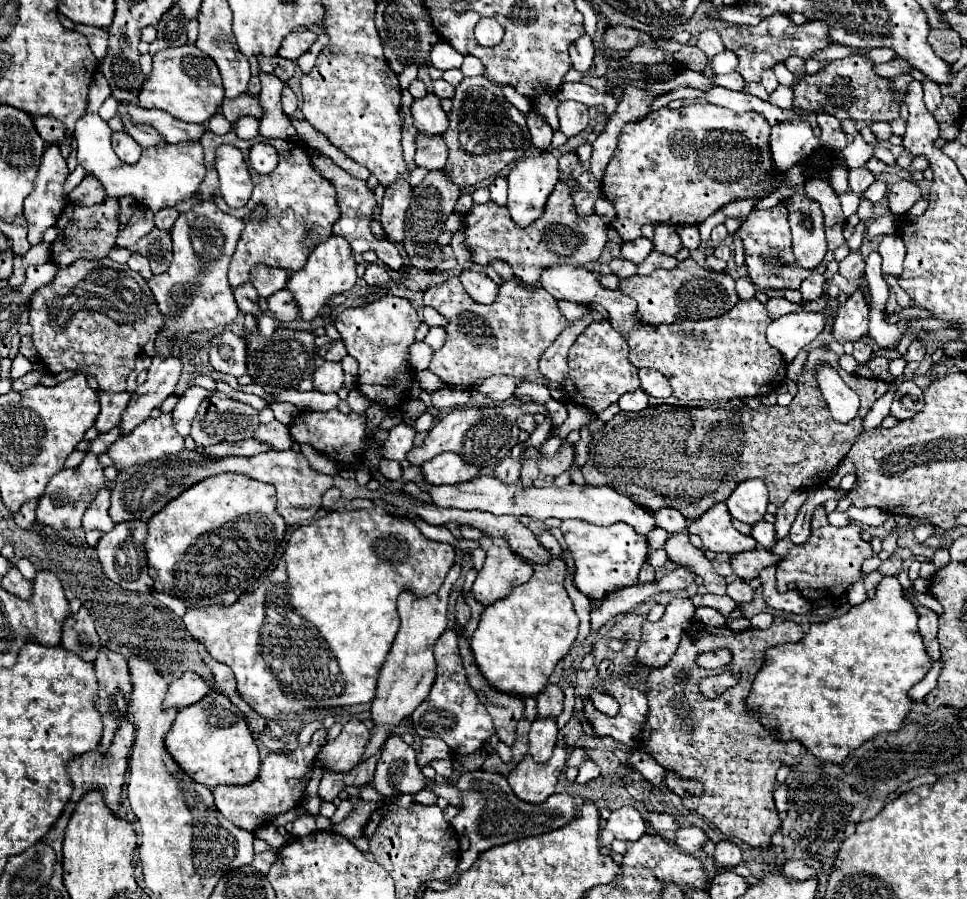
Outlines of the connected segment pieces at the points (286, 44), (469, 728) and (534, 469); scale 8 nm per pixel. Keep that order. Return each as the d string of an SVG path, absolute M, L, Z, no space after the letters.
M295 31L295 33L289 33L283 43L281 43L281 49L279 49L279 57L283 59L291 59L291 61L297 61L309 47L311 43L315 41L315 33L313 31Z
M447 629L437 639L433 653L435 653L435 661L437 661L435 683L431 687L429 697L411 715L413 729L419 737L439 737L439 739L443 739L449 745L449 749L453 751L453 755L457 759L463 759L469 753L479 751L483 747L483 743L495 733L493 721L491 721L491 715L487 713L485 705L477 699L475 691L469 689L467 673L465 673L462 663L455 631Z
M525 459L523 461L523 469L521 469L521 481L523 481L523 485L531 485L533 479L537 479L537 475L539 475L537 461L535 459Z

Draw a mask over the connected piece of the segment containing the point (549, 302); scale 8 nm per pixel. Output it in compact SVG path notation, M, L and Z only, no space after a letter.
M495 261L493 267L505 281L492 304L475 303L457 277L425 291L425 305L449 319L449 325L445 327L447 341L435 351L429 371L445 385L461 389L475 389L475 385L481 383L479 379L493 375L513 375L537 385L547 385L549 381L539 373L539 357L553 343L553 335L559 335L559 329L563 329L563 315L545 289L527 291L503 261Z

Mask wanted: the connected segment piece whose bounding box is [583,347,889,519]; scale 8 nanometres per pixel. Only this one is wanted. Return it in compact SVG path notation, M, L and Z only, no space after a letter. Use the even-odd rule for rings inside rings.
M811 349L809 359L805 365L805 373L799 375L799 393L793 397L789 407L765 407L759 405L757 409L749 407L733 407L727 401L715 403L711 407L703 409L669 409L663 405L657 407L647 407L641 413L617 413L609 423L601 425L599 431L593 433L591 449L589 449L589 461L583 467L583 477L587 479L589 485L601 487L607 485L615 489L617 493L631 497L637 505L645 509L659 509L659 507L673 507L681 511L683 517L687 519L697 519L701 517L711 505L725 501L731 491L745 479L759 477L765 481L769 489L769 501L777 507L787 501L787 497L797 491L797 489L815 489L819 485L825 485L831 469L849 453L851 445L855 443L855 437L863 433L861 421L873 407L873 403L887 393L889 383L879 381L879 379L865 379L859 375L851 375L843 371L837 363L839 355L831 349ZM821 365L831 365L843 381L859 395L861 399L861 409L859 415L849 421L849 423L837 423L829 409L827 401L821 395L819 383L815 379L815 371Z

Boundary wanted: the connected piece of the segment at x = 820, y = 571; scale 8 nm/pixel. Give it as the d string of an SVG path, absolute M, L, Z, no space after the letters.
M819 507L813 515L813 529L811 529L809 541L793 547L783 557L783 561L776 565L776 588L779 592L784 593L788 590L789 583L795 583L805 599L817 601L827 595L841 595L847 591L849 585L863 579L867 585L867 595L871 599L873 589L879 585L879 581L887 575L897 575L901 571L903 561L893 557L893 559L883 561L881 573L873 571L869 575L861 575L861 563L865 559L869 559L869 555L871 555L871 547L869 547L869 543L865 543L861 539L859 527L855 523L851 523L847 527L833 527L827 521L827 511L823 507Z

